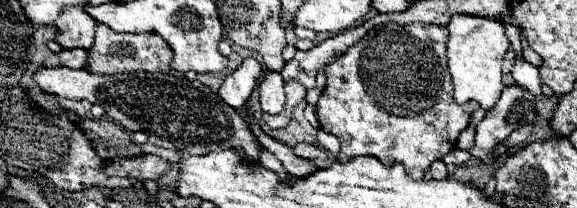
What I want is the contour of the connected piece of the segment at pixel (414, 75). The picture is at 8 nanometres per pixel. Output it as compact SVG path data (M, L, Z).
M383 23L373 27L357 45L347 49L347 53L325 65L327 87L317 101L317 117L321 129L339 139L341 151L337 159L341 163L359 155L371 155L383 165L401 163L413 179L421 179L435 159L443 159L443 155L455 149L459 133L469 125L479 105L475 101L467 101L465 105L453 101L453 81L447 71L445 55L447 37L449 31L441 25Z

